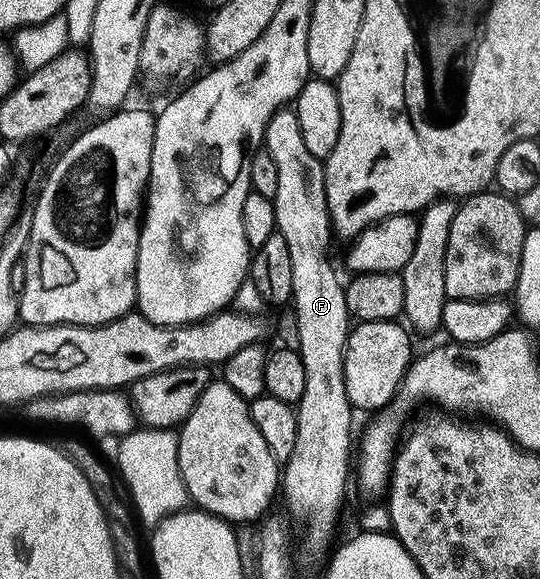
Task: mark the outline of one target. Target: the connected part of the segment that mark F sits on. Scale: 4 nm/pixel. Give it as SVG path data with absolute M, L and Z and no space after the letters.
M284 107L279 109L269 119L265 127L263 136L263 145L265 152L273 155L273 164L277 166L277 195L273 198L275 203L275 228L281 236L285 238L285 244L289 247L289 256L293 267L293 291L291 292L290 304L295 305L295 333L299 336L297 348L301 355L301 363L305 363L305 395L301 395L298 406L295 409L295 418L297 419L297 443L293 447L293 455L285 462L281 469L281 497L287 500L287 509L303 524L303 545L313 553L319 553L326 547L331 539L331 532L335 529L335 520L339 517L339 508L343 505L343 492L347 489L347 467L353 463L353 437L351 441L351 416L353 410L349 403L349 395L345 395L345 367L343 366L343 356L347 346L347 334L353 328L353 318L347 310L347 290L344 282L339 282L339 277L335 274L335 269L331 266L331 257L327 252L331 249L331 237L333 230L331 227L331 216L327 206L327 196L325 195L325 175L323 174L324 162L320 158L313 156L309 147L305 147L305 139L301 139L301 123L297 123L297 115L294 108Z

